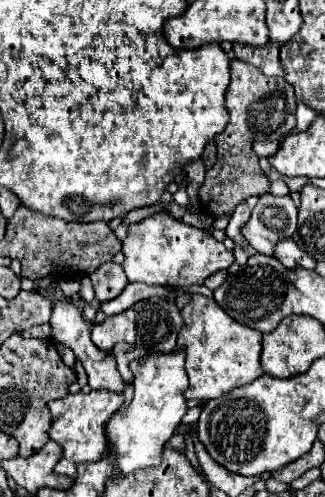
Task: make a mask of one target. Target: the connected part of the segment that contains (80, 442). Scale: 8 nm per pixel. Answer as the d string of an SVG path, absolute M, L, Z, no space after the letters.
M92 390L88 394L76 392L68 394L60 400L52 400L48 404L52 412L52 428L50 428L50 438L62 446L62 458L56 464L54 472L56 474L66 474L70 478L76 478L76 466L82 462L98 462L106 450L108 450L108 440L106 440L106 422L110 416L122 406L124 396L110 392L110 390Z

